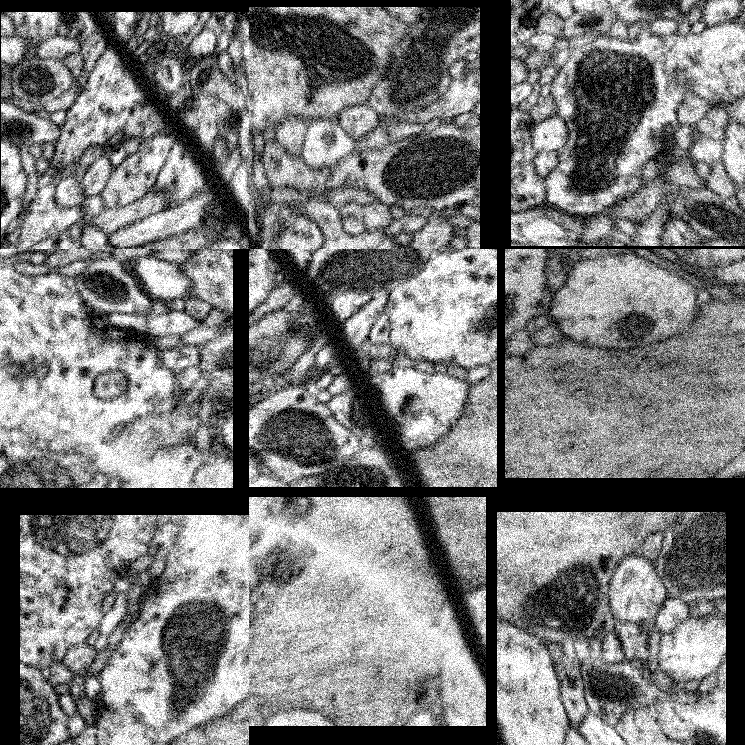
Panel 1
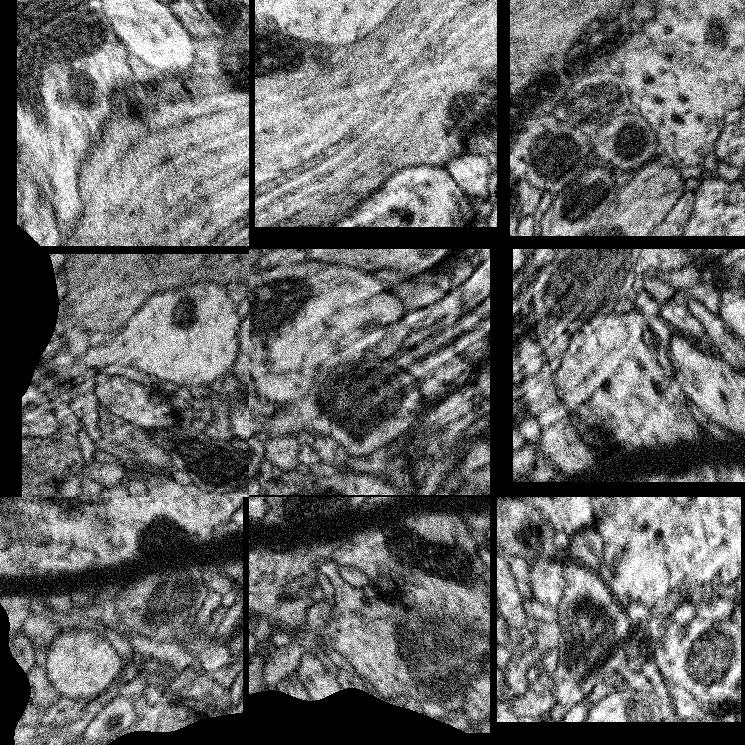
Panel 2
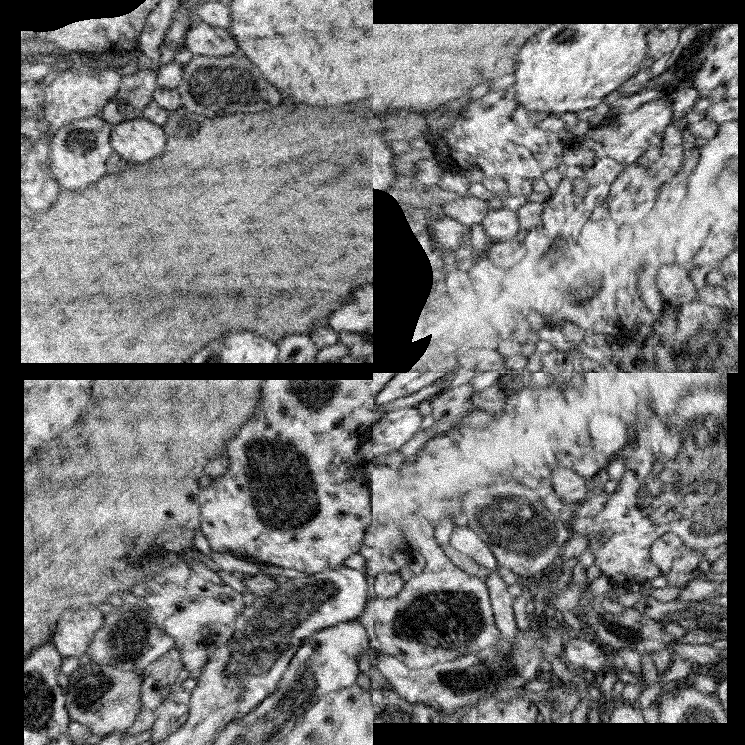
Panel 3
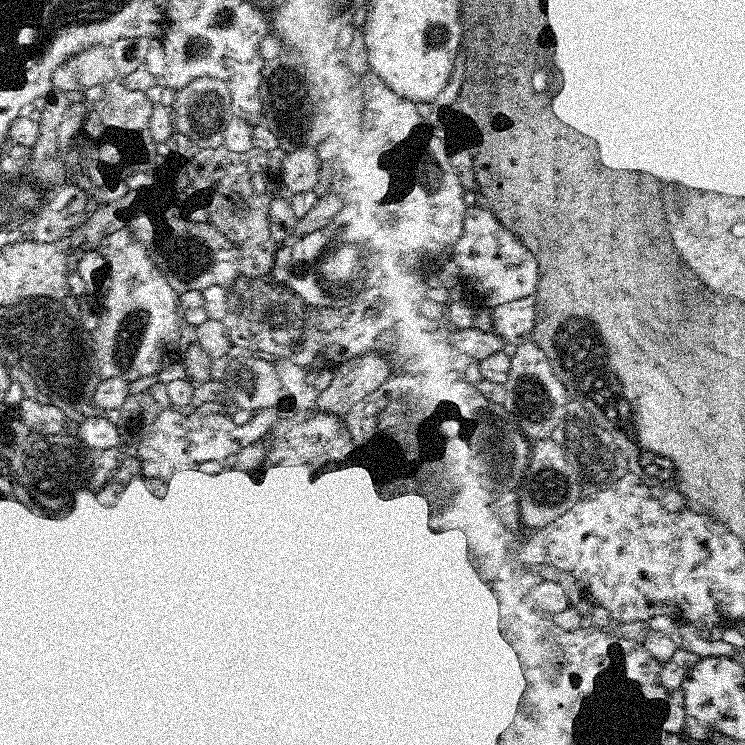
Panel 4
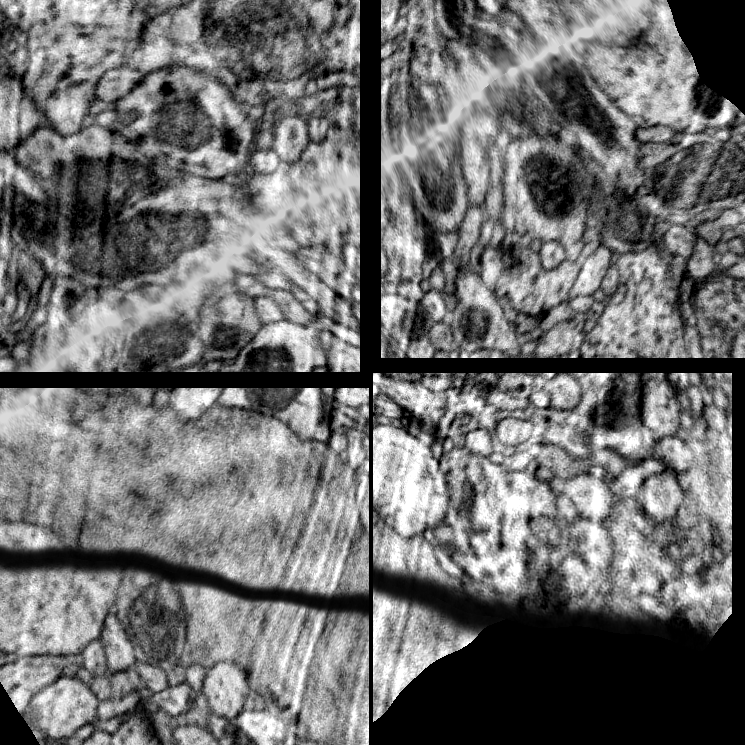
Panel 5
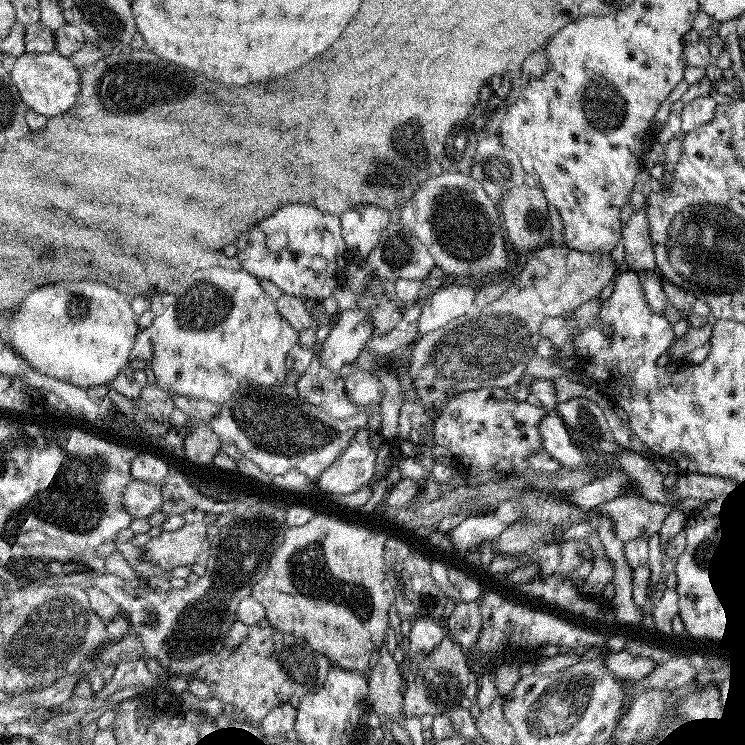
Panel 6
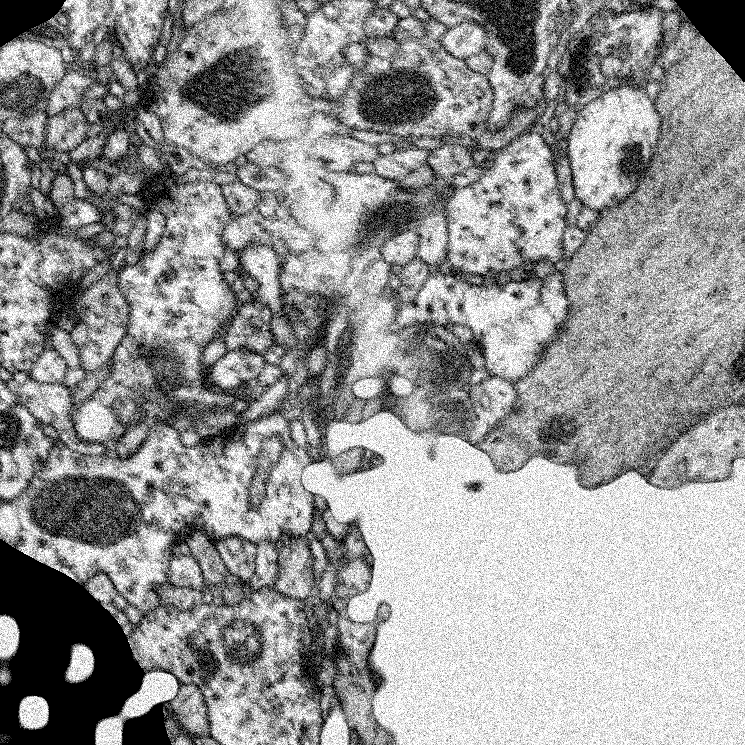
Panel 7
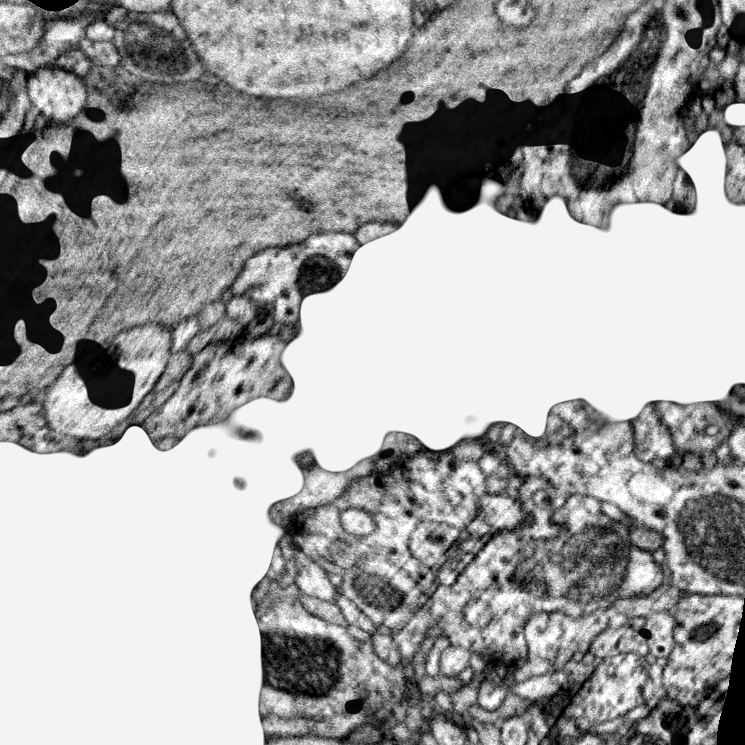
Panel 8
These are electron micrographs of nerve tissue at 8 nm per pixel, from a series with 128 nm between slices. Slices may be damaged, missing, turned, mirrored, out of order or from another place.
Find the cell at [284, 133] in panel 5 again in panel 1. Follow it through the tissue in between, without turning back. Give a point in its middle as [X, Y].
[163, 280]

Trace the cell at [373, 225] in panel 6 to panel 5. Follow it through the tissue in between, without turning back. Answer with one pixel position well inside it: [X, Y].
[195, 396]

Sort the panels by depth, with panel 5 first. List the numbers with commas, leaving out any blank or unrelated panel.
5, 3, 8, 7, 1, 6, 2, 4

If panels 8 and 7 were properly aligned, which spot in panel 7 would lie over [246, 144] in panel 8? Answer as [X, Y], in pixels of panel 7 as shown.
[661, 389]

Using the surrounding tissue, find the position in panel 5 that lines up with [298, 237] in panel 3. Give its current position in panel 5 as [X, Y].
[278, 515]

